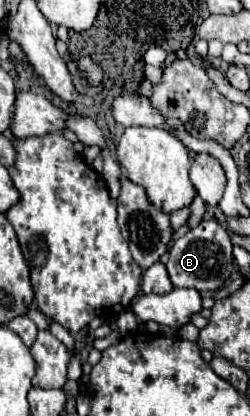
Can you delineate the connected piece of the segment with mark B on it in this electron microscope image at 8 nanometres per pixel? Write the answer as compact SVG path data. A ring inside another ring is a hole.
M202 220L196 228L178 238L164 258L168 276L176 288L194 288L200 292L222 288L232 272L232 242L228 232L216 220Z

